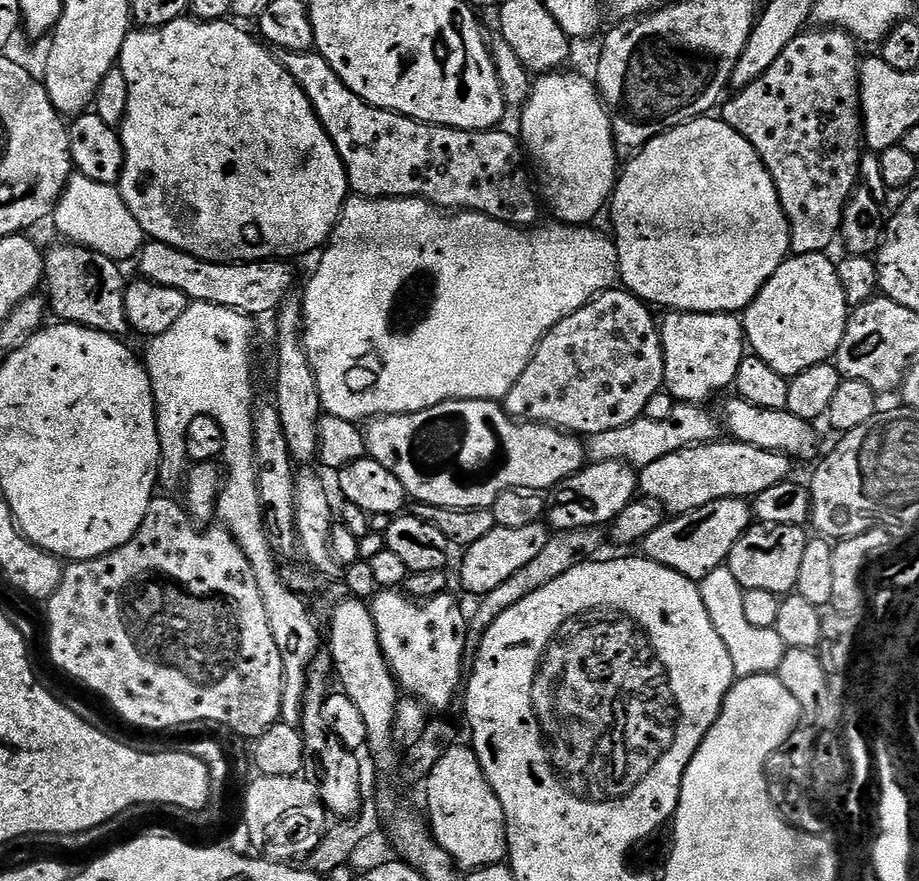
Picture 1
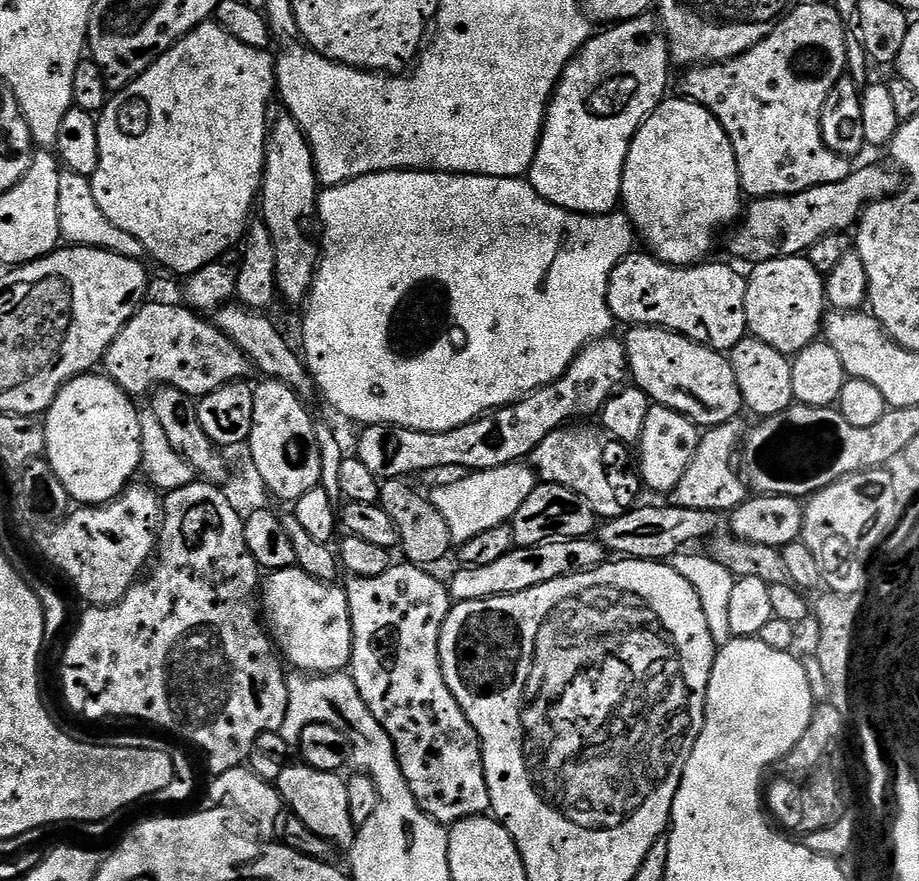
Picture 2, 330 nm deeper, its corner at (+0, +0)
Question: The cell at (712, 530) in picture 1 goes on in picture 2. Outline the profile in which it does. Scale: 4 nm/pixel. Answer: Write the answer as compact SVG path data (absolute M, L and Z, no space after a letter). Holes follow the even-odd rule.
M599 539L548 540L544 544L529 548L513 547L511 552L503 554L502 558L490 562L489 565L474 564L458 567L452 580L450 579L450 591L453 601L456 602L518 594L522 590L542 586L542 582L554 582L554 578L589 572L591 568L599 568L605 560L606 549Z

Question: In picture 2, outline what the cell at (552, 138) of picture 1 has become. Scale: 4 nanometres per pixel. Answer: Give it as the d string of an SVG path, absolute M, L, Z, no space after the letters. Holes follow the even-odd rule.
M651 15L637 16L635 20L625 20L613 23L605 32L597 31L592 39L587 40L580 52L566 66L566 70L556 83L552 92L552 98L548 104L547 117L544 120L543 134L540 136L539 148L535 152L534 162L528 175L529 184L540 196L546 198L551 204L558 205L562 209L570 209L571 212L586 213L588 215L600 215L613 211L620 202L621 176L624 173L625 158L628 157L629 146L646 117L652 113L658 105L666 99L664 91L668 88L668 68L670 69L670 57L668 55L668 41L664 39L664 33L658 27Z

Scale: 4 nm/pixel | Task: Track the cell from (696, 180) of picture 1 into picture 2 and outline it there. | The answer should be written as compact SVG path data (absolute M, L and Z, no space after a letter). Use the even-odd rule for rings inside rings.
M687 98L665 99L663 104L650 113L644 120L636 132L636 136L629 146L628 157L625 158L624 173L621 176L620 200L622 201L623 211L632 222L633 228L637 233L649 244L651 255L661 260L663 264L673 264L675 268L686 268L705 263L709 259L708 256L712 252L712 247L716 244L716 231L723 224L732 226L741 219L742 204L740 208L740 200L742 201L742 193L740 191L740 179L738 178L738 162L734 158L734 146L730 146L730 138L726 134L726 130L722 130L722 126L718 122L718 118L714 118L714 114L710 114L710 110L706 110L701 104L695 104L694 101Z

